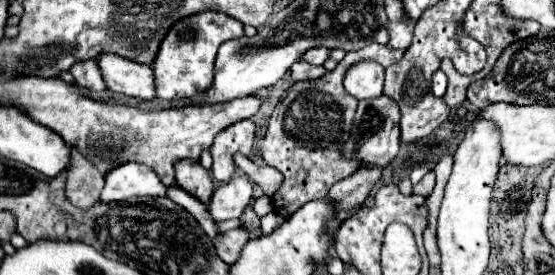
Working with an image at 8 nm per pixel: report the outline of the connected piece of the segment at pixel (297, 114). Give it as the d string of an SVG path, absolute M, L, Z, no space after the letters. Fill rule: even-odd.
M370 44L358 52L350 52L350 56L338 62L338 66L332 72L326 72L322 78L298 82L286 90L286 96L280 100L270 116L262 144L264 162L284 174L284 182L272 198L276 210L284 218L288 218L306 202L326 196L334 182L358 170L358 160L346 158L342 154L342 142L346 142L346 134L350 134L350 126L354 126L356 114L356 98L350 98L350 94L346 94L342 86L346 68L364 58L372 58L374 62L380 62L384 68L388 68L398 62L402 54L404 50L388 50L386 46Z

